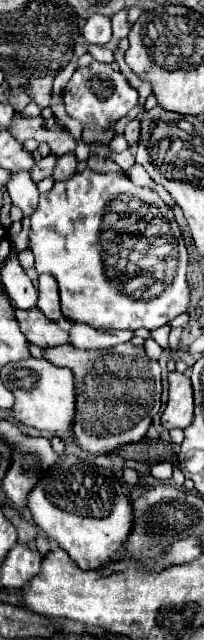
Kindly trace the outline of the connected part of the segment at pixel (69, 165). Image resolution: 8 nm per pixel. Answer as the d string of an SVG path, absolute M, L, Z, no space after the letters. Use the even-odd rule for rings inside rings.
M67 152L63 156L57 158L57 170L53 170L53 178L55 180L65 180L67 176L71 176L75 172L77 166L77 158L73 152Z

